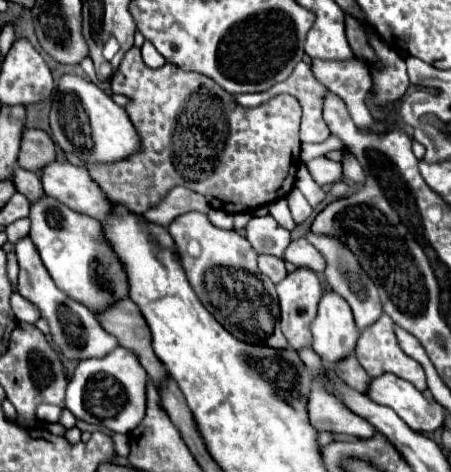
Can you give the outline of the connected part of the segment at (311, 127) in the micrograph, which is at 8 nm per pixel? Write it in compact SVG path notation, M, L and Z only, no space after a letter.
M300 61L300 63L294 67L292 75L290 75L286 81L282 81L280 85L274 85L272 89L262 91L262 93L234 95L234 99L236 99L240 105L244 105L244 107L256 107L256 105L262 105L262 103L270 101L272 97L276 97L276 93L288 93L288 95L292 95L292 97L296 97L296 99L300 101L300 105L302 105L302 131L300 131L300 141L302 141L302 143L320 143L320 141L326 141L326 139L328 139L330 131L328 131L328 125L326 125L324 119L322 119L322 103L324 103L324 95L328 93L328 89L314 77L310 65L306 65L304 61Z

